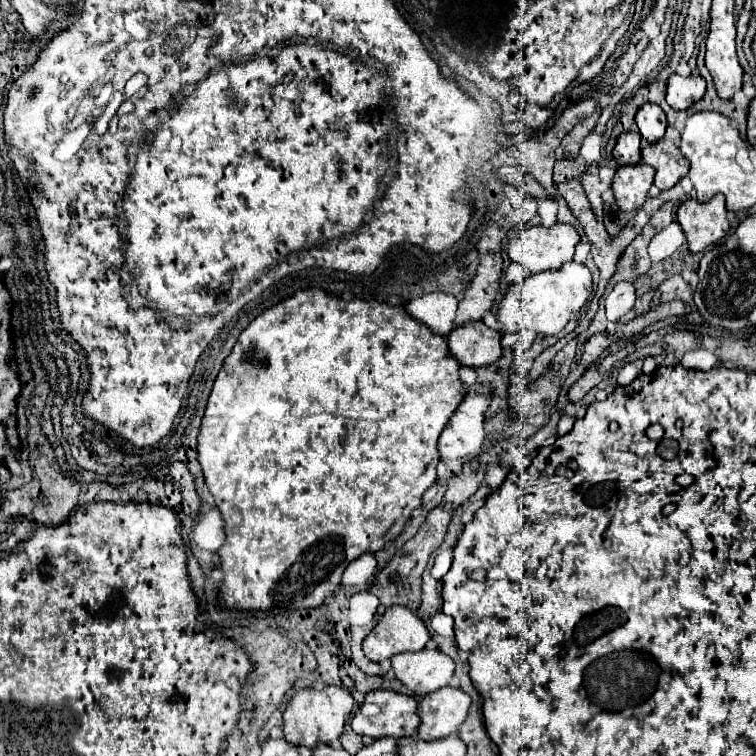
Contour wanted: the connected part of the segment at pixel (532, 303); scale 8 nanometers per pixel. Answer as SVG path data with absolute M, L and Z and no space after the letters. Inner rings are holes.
M565 263L559 271L543 271L537 275L527 275L523 283L511 285L503 297L497 319L503 325L501 333L519 333L535 331L537 335L557 335L571 317L575 317L581 307L591 297L591 273L581 263Z

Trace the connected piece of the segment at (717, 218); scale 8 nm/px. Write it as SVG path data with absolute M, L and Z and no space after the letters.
M717 195L707 203L699 203L693 199L683 201L677 211L677 221L685 231L689 251L699 253L723 239L729 231L725 197Z

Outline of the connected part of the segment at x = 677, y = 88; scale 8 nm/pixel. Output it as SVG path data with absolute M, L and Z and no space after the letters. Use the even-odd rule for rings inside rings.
M673 73L667 81L667 103L677 109L677 111L685 111L689 109L697 99L703 97L705 93L705 79L701 75L689 75L689 77L681 77L677 73Z

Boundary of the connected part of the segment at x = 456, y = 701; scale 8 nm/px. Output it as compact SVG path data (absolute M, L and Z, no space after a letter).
M441 687L419 699L421 725L417 729L419 739L435 741L449 737L459 731L461 723L467 719L467 709L471 697L455 687Z

